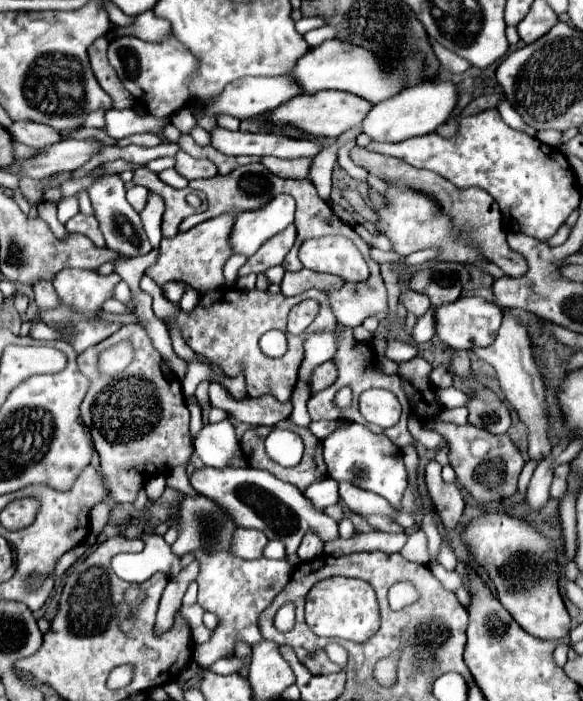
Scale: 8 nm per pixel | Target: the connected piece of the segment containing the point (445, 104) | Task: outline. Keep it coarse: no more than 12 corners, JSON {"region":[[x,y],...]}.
{"region":[[450,81],[406,87],[368,111],[376,143],[434,133],[458,99]]}

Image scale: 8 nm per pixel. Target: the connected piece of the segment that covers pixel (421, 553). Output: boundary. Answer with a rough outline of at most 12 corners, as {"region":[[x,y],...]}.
{"region":[[422,529],[408,535],[400,551],[404,559],[430,563]]}

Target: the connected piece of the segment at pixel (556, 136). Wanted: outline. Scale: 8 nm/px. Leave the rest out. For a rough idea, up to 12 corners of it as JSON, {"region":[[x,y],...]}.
{"region":[[556,129],[538,131],[536,139],[558,147],[562,133]]}

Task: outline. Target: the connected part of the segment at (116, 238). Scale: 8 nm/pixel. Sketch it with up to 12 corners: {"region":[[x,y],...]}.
{"region":[[118,173],[88,189],[106,247],[136,257],[152,249]]}

